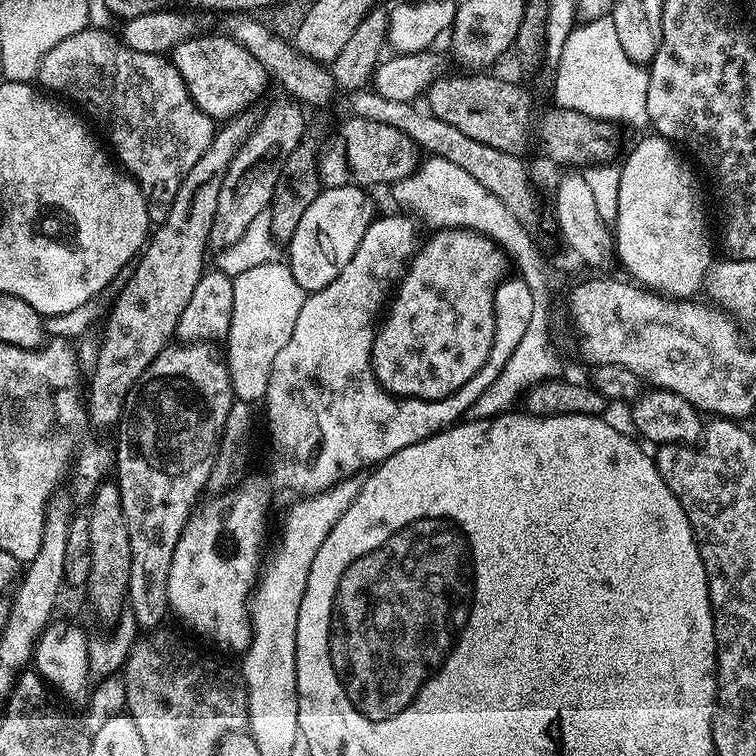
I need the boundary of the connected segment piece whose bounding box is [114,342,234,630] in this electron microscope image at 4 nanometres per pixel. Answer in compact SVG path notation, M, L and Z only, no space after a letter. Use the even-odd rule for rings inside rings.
M212 342L168 344L150 362L129 391L124 414L118 423L120 433L114 443L114 480L120 486L122 514L130 534L130 582L126 600L136 620L137 629L140 630L159 629L163 625L160 623L164 615L169 615L168 583L170 562L174 562L174 546L178 546L178 538L201 499L200 491L208 488L226 414L234 401L228 361L225 353L216 348L219 347Z

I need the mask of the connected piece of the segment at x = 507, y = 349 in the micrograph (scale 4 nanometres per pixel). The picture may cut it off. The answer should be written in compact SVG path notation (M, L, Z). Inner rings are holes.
M377 215L373 219L366 234L362 234L362 242L358 242L358 250L354 250L354 258L350 258L350 262L342 266L342 274L338 274L338 278L334 278L330 286L305 295L302 310L298 310L298 322L294 322L294 334L290 336L290 342L282 346L278 358L274 358L270 382L264 395L266 405L268 404L268 436L272 439L272 480L278 487L296 492L292 494L311 494L326 490L350 476L382 463L390 458L390 454L398 454L398 450L414 446L414 442L422 442L435 432L443 432L461 418L467 417L478 394L482 394L482 390L486 390L486 386L490 386L490 382L494 382L494 378L502 374L502 366L506 366L510 354L514 354L514 346L518 346L522 334L526 334L526 325L530 322L533 309L530 289L524 279L505 279L496 288L494 342L482 370L478 370L478 374L474 374L470 382L458 386L454 394L441 400L391 396L378 382L372 369L372 343L376 337L378 317L386 308L386 298L393 295L400 277L408 267L408 261L416 255L418 247L417 221L411 215L403 215Z

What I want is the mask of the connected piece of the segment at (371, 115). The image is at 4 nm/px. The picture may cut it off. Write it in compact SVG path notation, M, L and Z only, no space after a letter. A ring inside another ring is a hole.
M363 88L349 93L351 115L366 118L368 121L383 122L402 130L410 139L424 151L431 155L440 156L461 166L476 181L490 190L506 209L511 211L524 225L534 226L540 216L540 204L536 192L530 182L528 172L517 154L507 153L490 147L488 144L478 142L468 137L462 131L438 119L425 109L416 108L416 104L408 101L394 102L393 99L382 98L374 90Z

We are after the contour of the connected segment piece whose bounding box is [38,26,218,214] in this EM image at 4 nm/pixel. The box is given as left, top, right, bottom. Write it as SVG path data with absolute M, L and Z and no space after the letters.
M85 26L78 34L70 34L70 38L58 42L44 55L38 73L39 87L57 97L67 98L77 109L85 108L104 127L115 159L144 191L149 209L164 214L174 202L179 184L210 146L218 129L217 121L198 110L178 70L163 55L139 52L128 47L119 35L111 36L92 27Z

